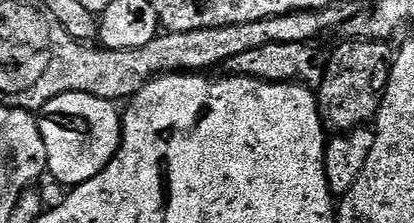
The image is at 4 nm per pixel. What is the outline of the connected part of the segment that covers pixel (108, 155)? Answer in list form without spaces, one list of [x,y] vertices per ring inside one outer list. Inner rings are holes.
[[[108,101],[105,107],[105,114],[97,118],[99,131],[94,134],[92,145],[89,144],[86,148],[80,134],[68,130],[61,121],[51,118],[41,124],[39,140],[43,146],[47,170],[53,179],[67,185],[67,188],[96,178],[111,163],[119,150],[120,136],[123,134],[123,108],[118,101]]]

